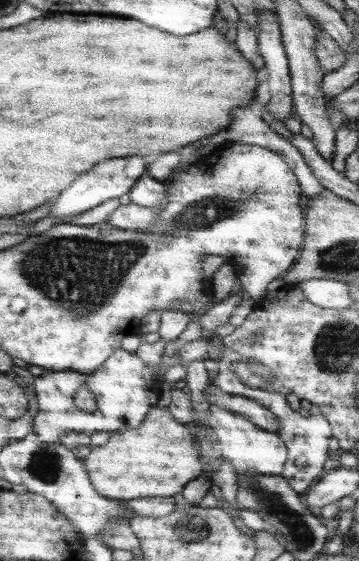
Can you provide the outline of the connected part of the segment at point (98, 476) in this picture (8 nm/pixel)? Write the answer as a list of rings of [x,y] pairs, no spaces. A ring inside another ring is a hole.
[[[163,399],[147,410],[137,428],[113,432],[111,440],[107,440],[103,446],[91,448],[89,454],[82,459],[82,465],[85,466],[86,476],[89,477],[94,491],[104,498],[121,500],[124,503],[149,496],[173,497],[177,492],[181,492],[189,480],[195,480],[202,472],[201,464],[193,452],[193,448],[197,450],[197,446],[191,446],[191,442],[193,440],[189,438],[189,432],[183,426],[179,426],[179,422],[169,414]]]

